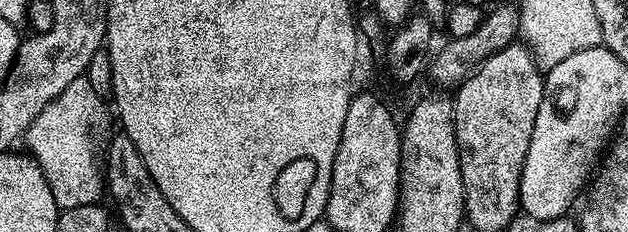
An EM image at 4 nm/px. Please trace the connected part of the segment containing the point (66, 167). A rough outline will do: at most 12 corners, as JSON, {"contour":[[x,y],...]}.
{"contour":[[86,77],[50,108],[35,143],[60,211],[96,205],[105,181],[91,126],[104,100]]}

